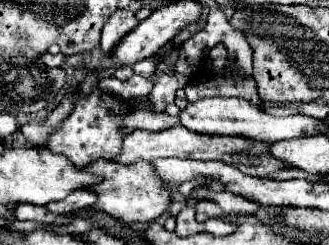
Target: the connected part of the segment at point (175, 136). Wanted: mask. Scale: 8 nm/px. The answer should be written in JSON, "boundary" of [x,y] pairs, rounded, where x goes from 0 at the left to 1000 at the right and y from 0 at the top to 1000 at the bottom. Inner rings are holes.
{"boundary":[[[529,514],[492,539],[438,539],[438,531],[413,531],[401,547],[389,547],[377,563],[377,596],[371,620],[353,637],[353,661],[365,669],[401,669],[413,653],[450,653],[468,661],[474,645],[584,645],[584,653],[669,653],[681,669],[699,669],[711,686],[723,686],[729,702],[766,710],[766,718],[790,718],[809,727],[815,710],[839,702],[839,694],[863,694],[881,686],[888,669],[869,653],[839,653],[827,637],[827,604],[815,580],[778,580],[760,563],[729,563],[729,555],[632,555],[632,547],[596,547],[565,531],[559,514]]]}

